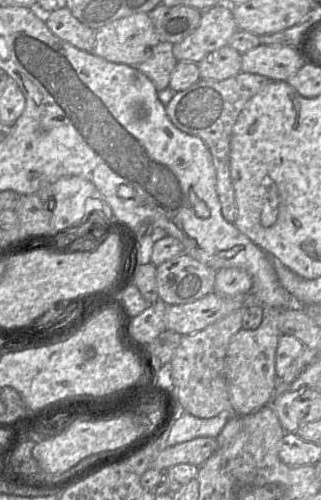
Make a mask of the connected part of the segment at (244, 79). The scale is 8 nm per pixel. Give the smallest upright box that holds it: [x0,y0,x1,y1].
[166,71,277,223]

